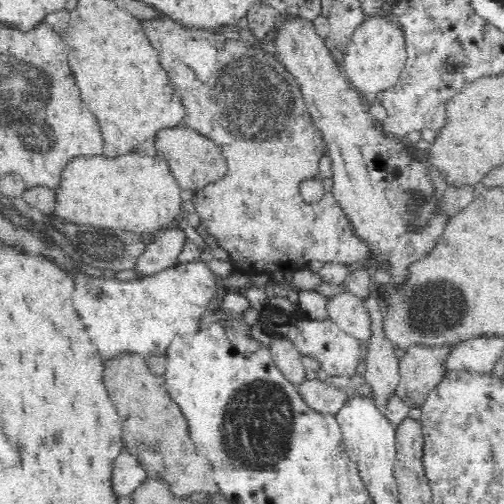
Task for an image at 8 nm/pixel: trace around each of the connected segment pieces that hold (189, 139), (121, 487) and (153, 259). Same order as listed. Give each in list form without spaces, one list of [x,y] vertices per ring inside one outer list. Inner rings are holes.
[[[186,126],[161,128],[155,136],[157,154],[163,156],[169,164],[174,179],[182,189],[196,191],[226,173],[226,159],[218,145]]]
[[[123,446],[115,458],[113,470],[113,483],[117,496],[133,493],[148,478],[150,478],[149,473],[141,464],[139,457],[132,455],[126,446]]]
[[[177,226],[157,231],[144,242],[142,252],[136,256],[130,269],[134,269],[138,276],[144,278],[177,264],[177,256],[185,241],[184,232]]]

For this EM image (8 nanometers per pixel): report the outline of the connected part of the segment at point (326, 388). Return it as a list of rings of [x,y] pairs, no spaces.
[[[307,373],[302,382],[296,385],[299,396],[311,410],[320,413],[336,414],[342,407],[341,383],[332,380],[317,380]]]

